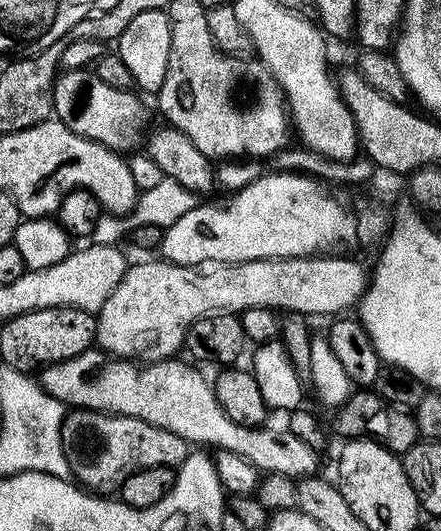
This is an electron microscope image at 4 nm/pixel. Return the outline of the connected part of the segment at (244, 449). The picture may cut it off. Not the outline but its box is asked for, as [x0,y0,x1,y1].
[40,346,319,478]

